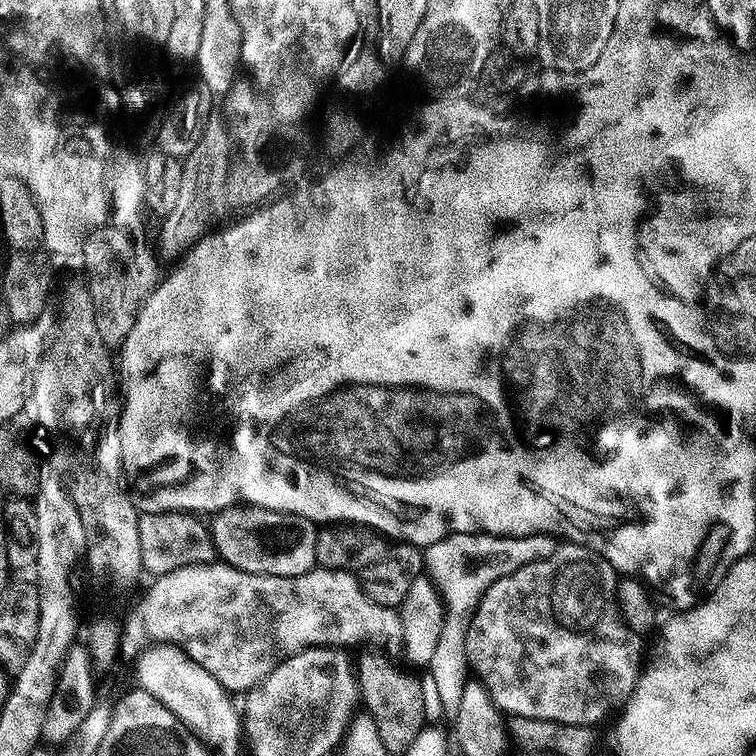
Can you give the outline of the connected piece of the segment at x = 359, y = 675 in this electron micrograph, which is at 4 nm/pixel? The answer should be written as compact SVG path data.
M364 650L360 657L355 657L354 671L358 685L358 696L362 708L368 711L372 719L374 735L390 754L403 754L414 742L414 738L425 727L424 692L412 676L399 672L390 661L376 650Z

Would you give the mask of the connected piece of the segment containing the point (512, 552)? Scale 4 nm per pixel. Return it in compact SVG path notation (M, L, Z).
M539 532L533 536L490 536L484 533L450 535L432 543L423 551L426 574L441 596L441 603L449 616L449 623L465 619L479 604L482 594L498 578L514 574L530 562L545 560L557 555L557 537Z

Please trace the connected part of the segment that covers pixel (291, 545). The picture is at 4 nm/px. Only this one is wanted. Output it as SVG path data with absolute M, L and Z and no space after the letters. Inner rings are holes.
M242 506L227 508L211 517L212 547L221 561L246 574L282 578L306 574L317 567L317 525L304 522L299 525L301 528L291 528L288 524L291 523L279 514Z

